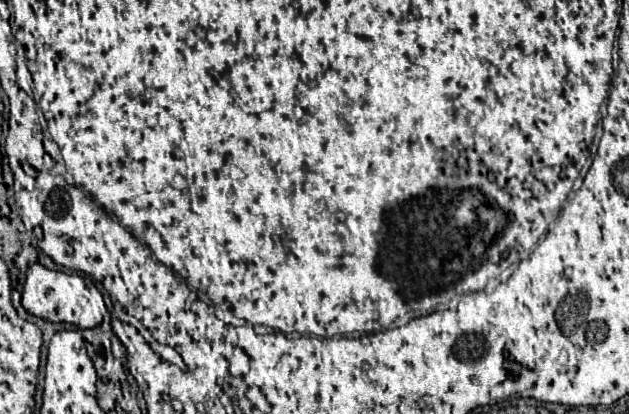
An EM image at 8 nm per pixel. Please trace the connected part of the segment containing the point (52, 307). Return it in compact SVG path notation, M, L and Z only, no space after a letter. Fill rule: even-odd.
M34 263L26 273L26 283L22 289L22 305L28 313L60 323L72 323L80 329L92 329L102 323L106 315L106 305L102 293L84 281L78 273L64 273L64 271L50 271L40 263Z

